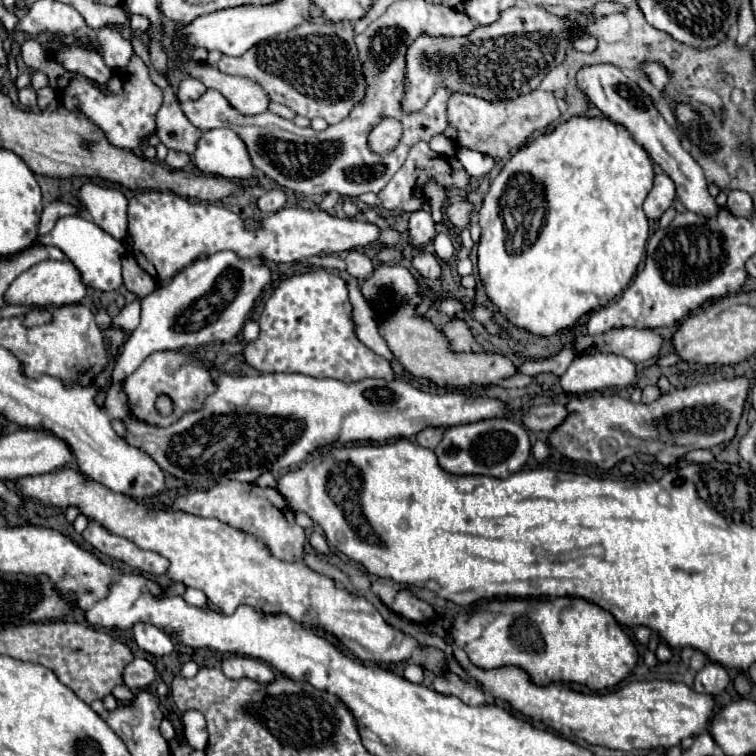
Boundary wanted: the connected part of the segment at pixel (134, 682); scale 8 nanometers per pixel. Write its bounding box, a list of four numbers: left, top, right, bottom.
[123,658,157,692]

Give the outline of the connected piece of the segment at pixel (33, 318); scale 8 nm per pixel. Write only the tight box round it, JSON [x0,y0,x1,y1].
[23,308,51,328]

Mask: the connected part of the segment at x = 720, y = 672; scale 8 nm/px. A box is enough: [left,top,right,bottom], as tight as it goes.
[695,662,729,694]

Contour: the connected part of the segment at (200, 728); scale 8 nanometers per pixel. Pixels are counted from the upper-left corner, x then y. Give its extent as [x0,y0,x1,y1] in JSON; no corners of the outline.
[183,710,207,750]

